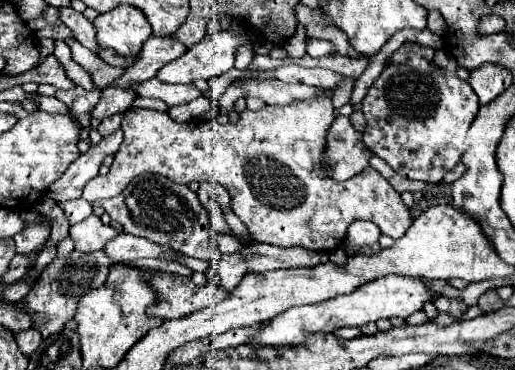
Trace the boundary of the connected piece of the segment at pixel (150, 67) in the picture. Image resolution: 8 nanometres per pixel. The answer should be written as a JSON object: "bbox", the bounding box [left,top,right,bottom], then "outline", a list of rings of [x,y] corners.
{"bbox":[111,36,187,88],"outline":[[[149,36],[141,48],[137,60],[111,86],[133,88],[133,84],[141,84],[141,82],[153,78],[161,66],[179,58],[185,50],[187,48],[175,36],[167,36],[167,38]]]}

